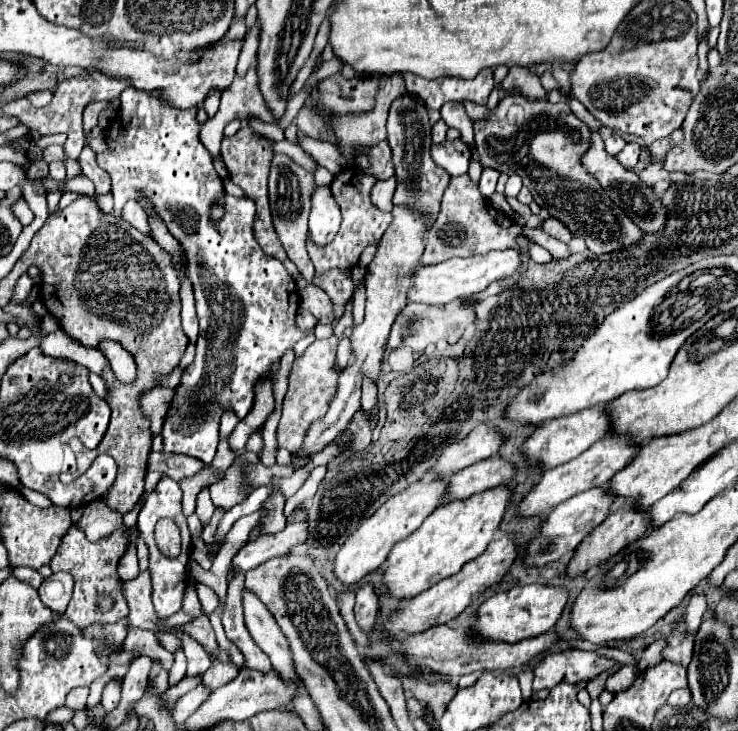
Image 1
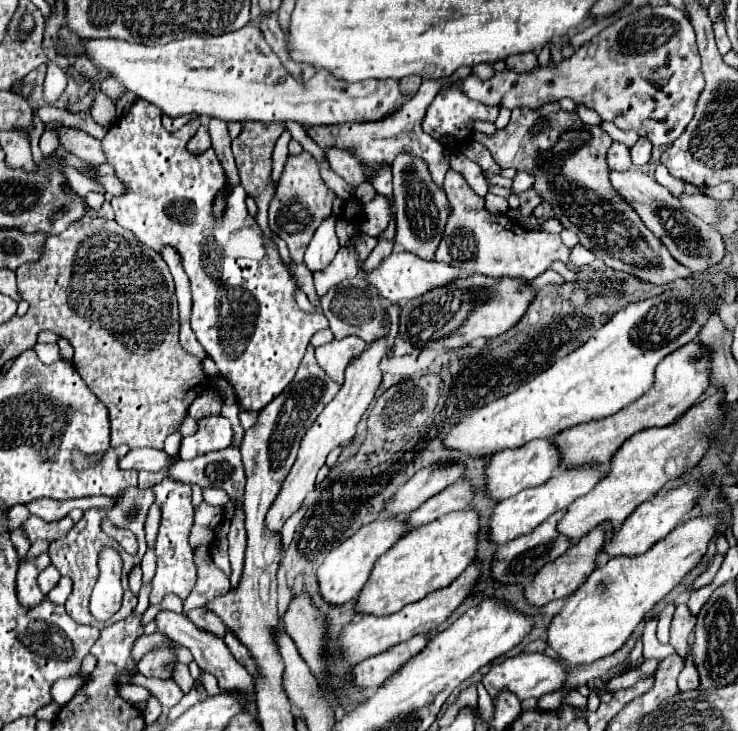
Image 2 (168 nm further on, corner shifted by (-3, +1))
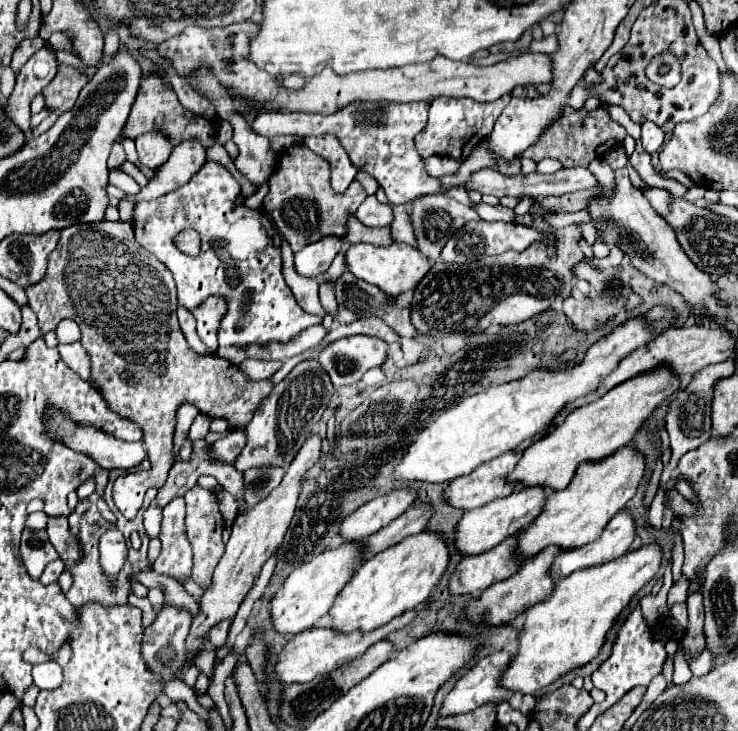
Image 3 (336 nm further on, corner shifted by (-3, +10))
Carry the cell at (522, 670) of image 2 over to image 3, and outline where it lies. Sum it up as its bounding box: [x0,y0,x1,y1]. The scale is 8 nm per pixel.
[440,651,514,715]

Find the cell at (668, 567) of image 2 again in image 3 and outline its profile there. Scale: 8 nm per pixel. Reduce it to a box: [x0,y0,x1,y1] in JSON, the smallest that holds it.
[502,543,662,695]

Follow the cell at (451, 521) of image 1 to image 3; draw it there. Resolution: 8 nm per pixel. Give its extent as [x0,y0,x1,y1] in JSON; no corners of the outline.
[330,529,450,633]

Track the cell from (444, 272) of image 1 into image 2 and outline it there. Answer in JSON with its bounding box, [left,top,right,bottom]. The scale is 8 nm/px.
[364,252,462,302]

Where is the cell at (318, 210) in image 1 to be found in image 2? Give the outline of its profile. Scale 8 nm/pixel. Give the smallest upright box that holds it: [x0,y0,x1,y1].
[304,216,340,272]

